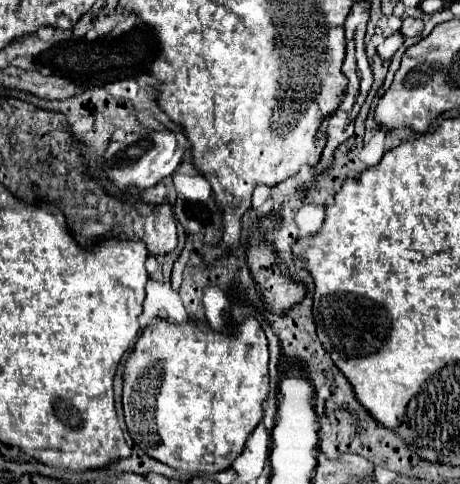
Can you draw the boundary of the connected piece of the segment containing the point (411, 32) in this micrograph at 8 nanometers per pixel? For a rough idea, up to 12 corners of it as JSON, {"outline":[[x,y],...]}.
{"outline":[[406,18],[400,26],[404,36],[418,36],[424,30],[420,18]]}

